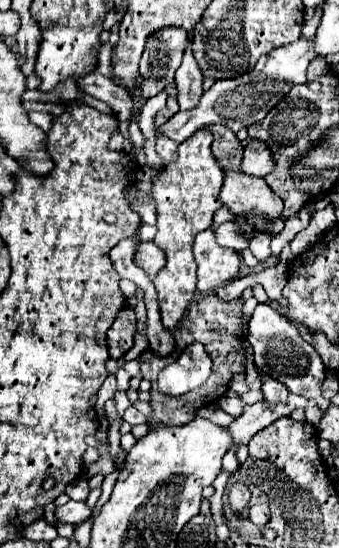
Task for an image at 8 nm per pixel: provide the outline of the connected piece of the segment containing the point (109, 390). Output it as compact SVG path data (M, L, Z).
M108 375L108 377L103 382L100 390L97 393L97 402L94 406L97 414L101 418L106 418L106 412L103 409L105 402L113 397L117 389L116 377L114 375Z

